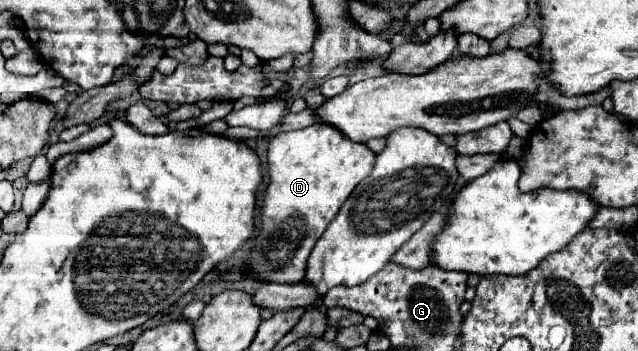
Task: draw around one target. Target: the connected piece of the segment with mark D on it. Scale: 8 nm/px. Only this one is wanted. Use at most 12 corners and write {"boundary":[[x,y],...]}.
{"boundary":[[329,123],[269,143],[249,273],[295,283],[377,153]]}

